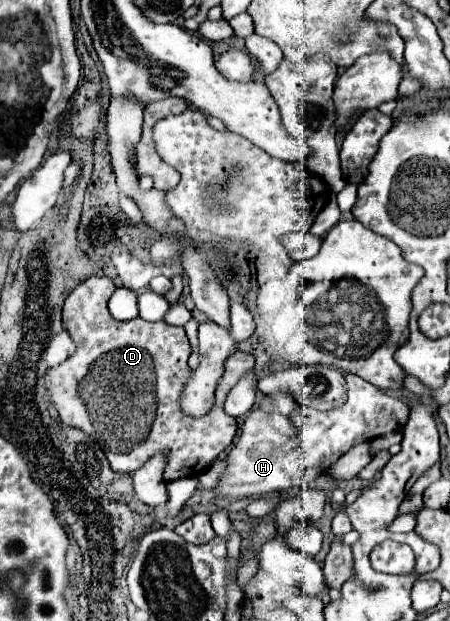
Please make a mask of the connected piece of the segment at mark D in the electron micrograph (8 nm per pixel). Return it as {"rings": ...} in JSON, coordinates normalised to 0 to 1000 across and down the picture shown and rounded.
{"rings":[[[198,446],[149,478],[140,520],[171,565],[104,601],[100,623],[109,646],[118,646],[140,681],[189,691],[224,713],[251,758],[296,762],[340,729],[362,726],[376,736],[367,775],[442,768],[518,710],[527,681],[500,665],[496,649],[544,597],[562,594],[567,578],[553,568],[522,565],[504,578],[473,659],[447,675],[424,675],[398,655],[402,630],[424,601],[416,588],[424,559],[411,530],[367,517],[336,520],[313,510],[291,517],[251,514],[238,501],[238,485],[256,465],[242,446]]]}

